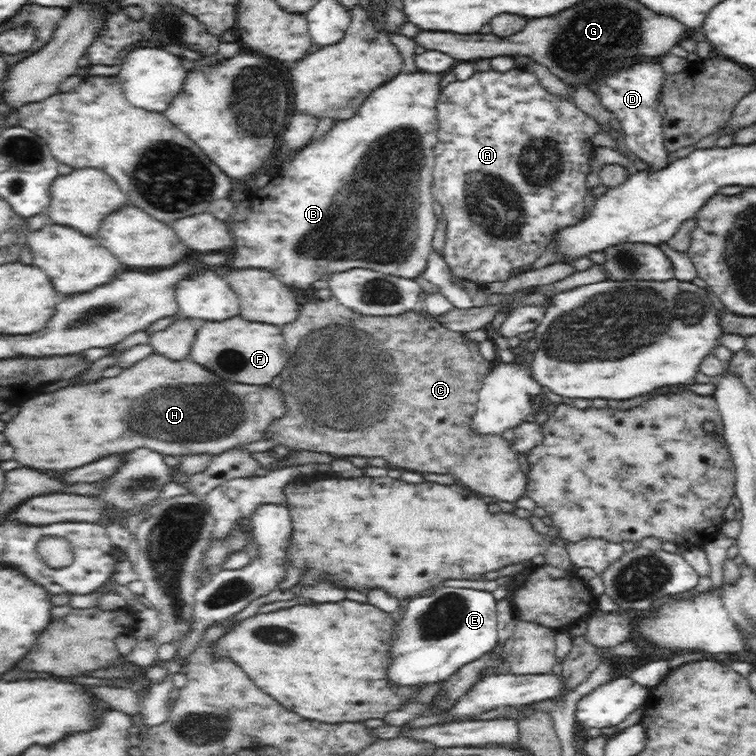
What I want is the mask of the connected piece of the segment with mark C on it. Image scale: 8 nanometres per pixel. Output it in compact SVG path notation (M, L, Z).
M334 297L328 300L312 299L311 302L306 302L298 310L296 320L284 324L281 330L286 339L286 346L288 346L289 362L288 366L284 368L284 373L281 374L282 383L279 387L284 391L284 398L291 409L291 414L287 417L288 421L282 421L278 426L275 424L270 430L268 439L271 438L275 442L274 445L280 443L296 451L313 450L338 456L376 456L378 460L382 460L382 464L386 464L386 469L398 469L401 473L451 473L457 482L471 488L479 496L496 498L496 500L502 500L502 502L520 502L526 496L529 479L517 460L510 438L504 436L502 438L472 439L472 436L468 434L468 421L476 411L482 386L486 382L486 378L490 376L490 371L494 368L495 362L484 359L479 354L478 347L464 342L458 332L433 318L429 318L419 309L403 312L398 316L364 316L346 308Z

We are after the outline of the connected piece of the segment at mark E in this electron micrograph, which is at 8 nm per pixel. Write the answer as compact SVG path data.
M439 587L430 596L414 596L389 634L386 687L419 690L451 680L462 668L489 653L500 637L496 627L496 599L491 592Z

